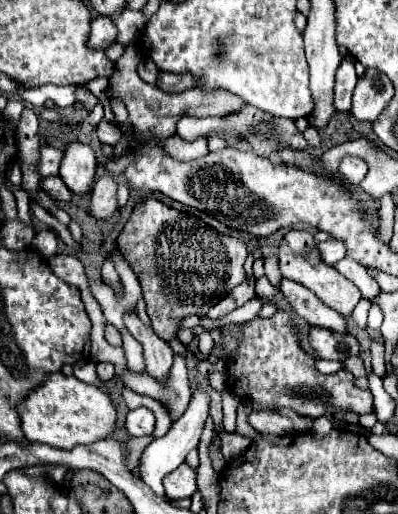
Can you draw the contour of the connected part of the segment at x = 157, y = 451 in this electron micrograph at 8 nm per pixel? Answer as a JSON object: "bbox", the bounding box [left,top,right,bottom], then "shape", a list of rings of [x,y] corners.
{"bbox":[139,390,209,498],"shape":[[[195,390],[193,396],[191,396],[191,402],[189,402],[189,408],[185,410],[185,414],[173,422],[173,426],[169,428],[169,432],[163,436],[163,438],[157,438],[153,440],[143,456],[141,456],[141,462],[139,462],[139,472],[141,472],[141,480],[159,496],[159,498],[165,498],[165,488],[163,488],[163,478],[173,472],[177,466],[181,466],[187,458],[187,454],[197,448],[199,444],[199,438],[201,438],[201,432],[203,432],[203,424],[207,420],[207,414],[209,414],[209,396],[203,392],[203,390]]]}

